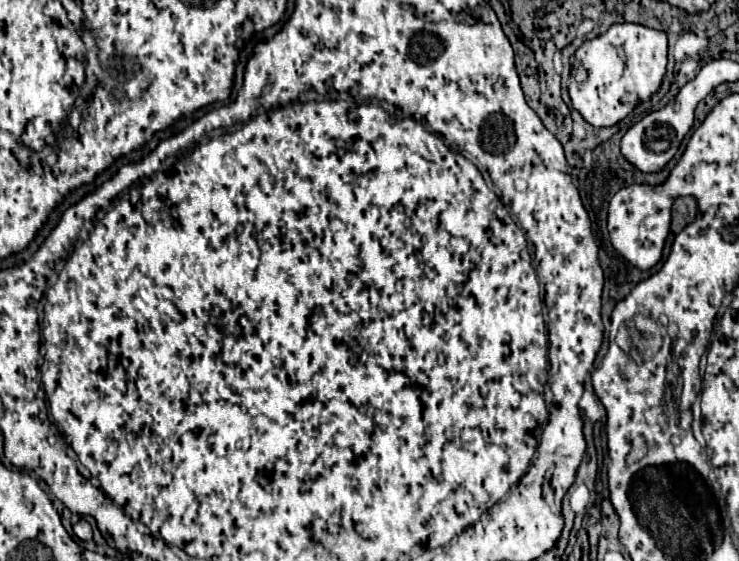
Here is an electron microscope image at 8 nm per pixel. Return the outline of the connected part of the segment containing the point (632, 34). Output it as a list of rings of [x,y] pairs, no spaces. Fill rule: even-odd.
[[[616,23],[606,33],[586,39],[574,53],[568,93],[572,107],[594,127],[610,127],[624,119],[640,101],[650,99],[666,73],[666,33],[636,23]]]

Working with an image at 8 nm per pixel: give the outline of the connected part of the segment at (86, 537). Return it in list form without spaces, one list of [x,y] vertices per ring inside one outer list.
[[[80,519],[76,525],[74,525],[74,535],[82,541],[90,541],[92,539],[92,527],[86,519]]]

